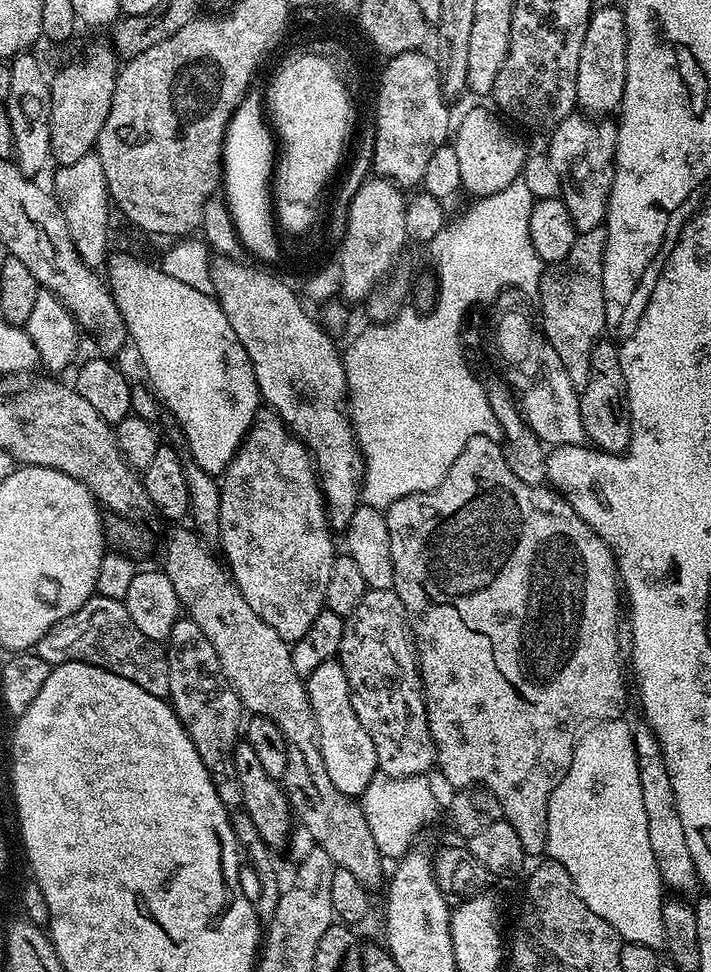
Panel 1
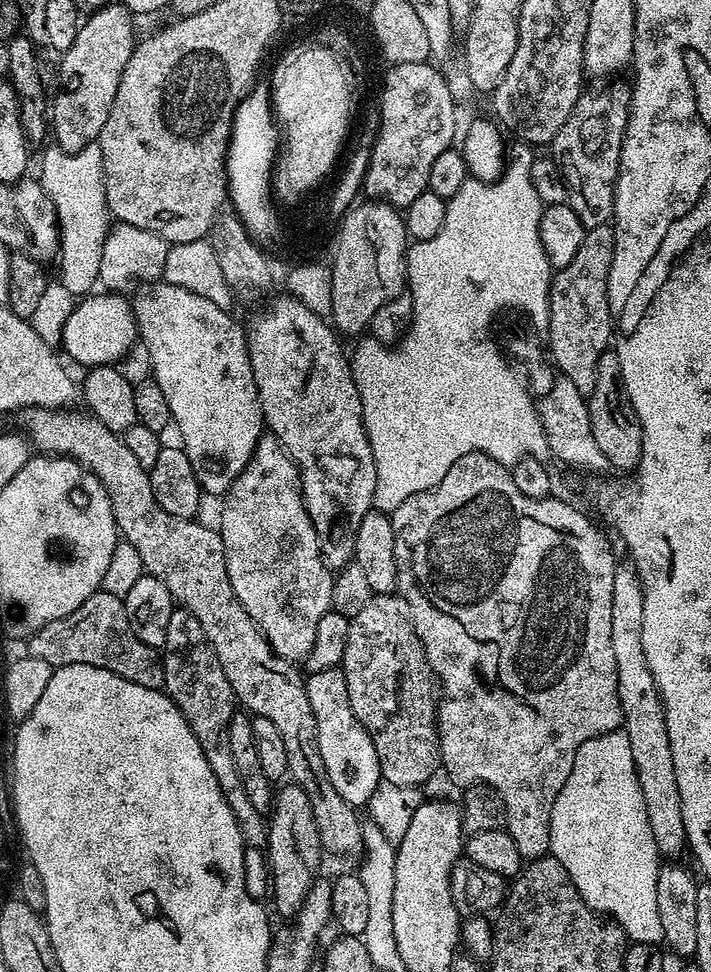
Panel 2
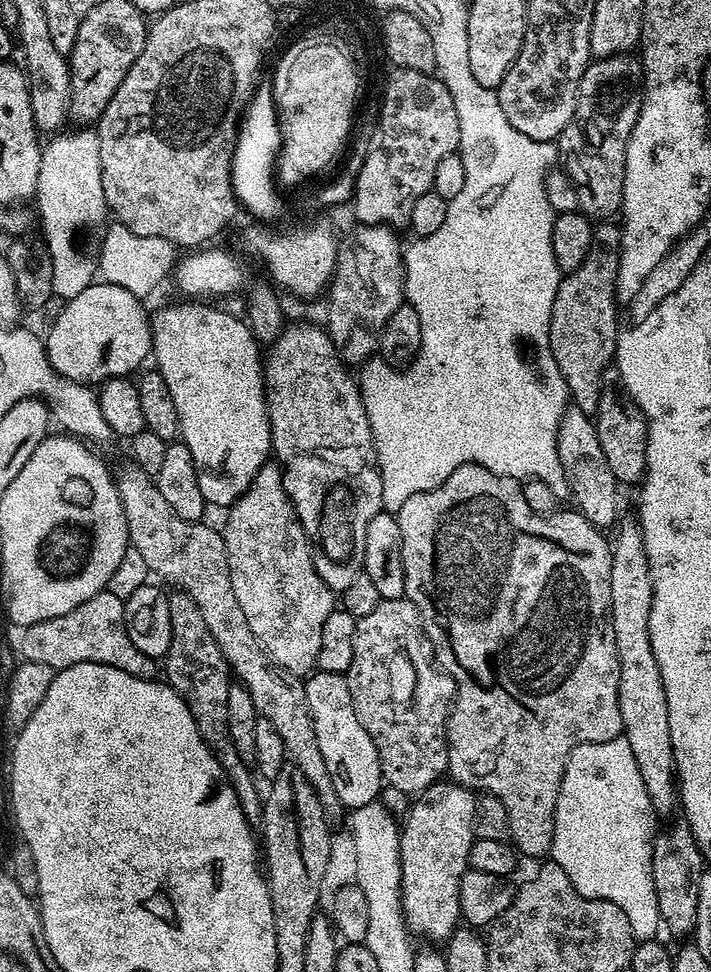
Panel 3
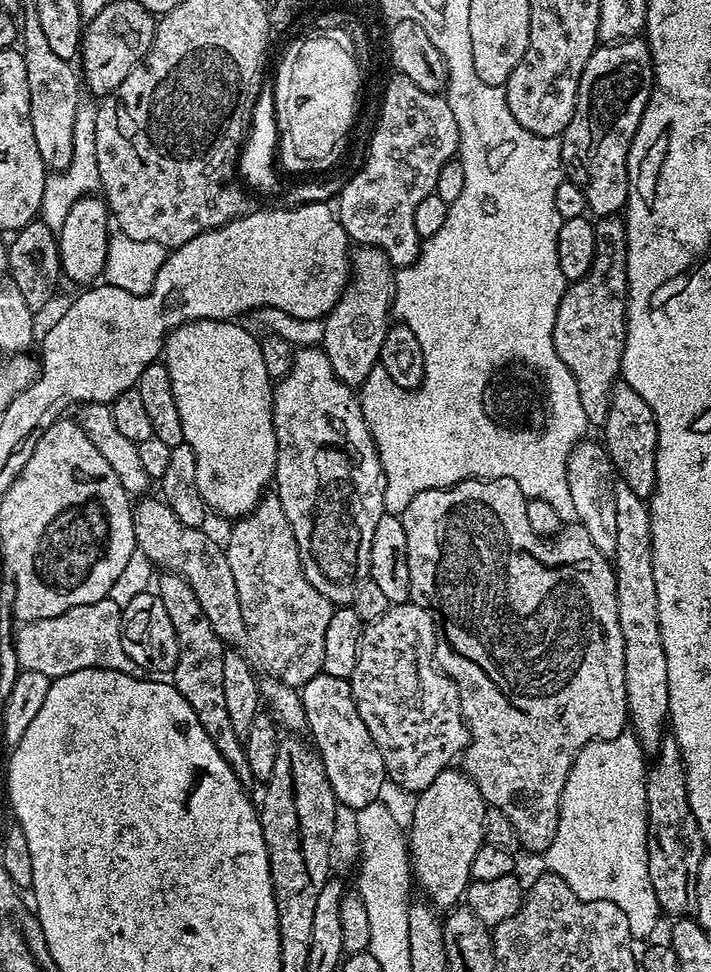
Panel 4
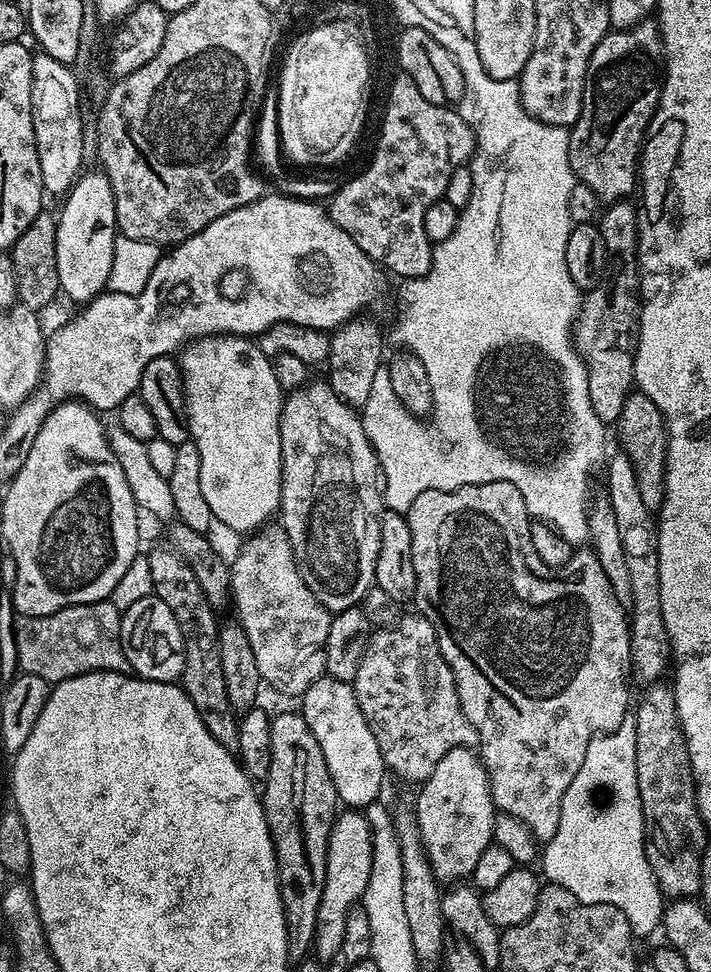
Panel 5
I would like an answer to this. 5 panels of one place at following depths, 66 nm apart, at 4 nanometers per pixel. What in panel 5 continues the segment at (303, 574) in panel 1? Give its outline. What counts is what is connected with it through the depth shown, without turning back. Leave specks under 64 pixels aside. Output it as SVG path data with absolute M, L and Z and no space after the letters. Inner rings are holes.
M269 527L249 535L240 552L240 557L230 564L232 586L230 600L236 603L238 622L242 630L246 630L246 638L250 638L250 647L254 650L254 658L258 661L258 674L265 685L277 688L284 696L303 697L306 691L320 676L325 675L326 634L330 634L330 622L333 613L321 606L318 598L306 586L302 574L296 565L296 555L290 546L290 538L283 527Z

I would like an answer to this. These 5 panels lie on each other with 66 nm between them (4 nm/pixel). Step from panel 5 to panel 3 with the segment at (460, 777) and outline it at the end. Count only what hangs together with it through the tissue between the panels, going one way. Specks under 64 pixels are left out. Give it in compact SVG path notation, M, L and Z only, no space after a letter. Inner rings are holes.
M455 782L444 783L428 787L417 799L420 801L407 809L400 829L404 921L413 937L425 936L428 942L447 941L461 923L460 883L462 874L470 867L468 855L474 839L472 820L476 817L476 796L473 789Z

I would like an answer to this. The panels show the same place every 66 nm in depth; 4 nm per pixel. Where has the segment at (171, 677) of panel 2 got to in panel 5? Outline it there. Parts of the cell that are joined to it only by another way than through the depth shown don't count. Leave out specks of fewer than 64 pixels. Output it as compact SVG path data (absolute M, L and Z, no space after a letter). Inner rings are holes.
M171 546L156 548L147 553L150 562L150 582L153 593L170 606L184 639L185 666L182 675L184 693L194 702L194 710L198 710L198 718L226 746L226 750L238 753L238 730L240 722L237 713L230 706L230 698L226 696L226 677L222 675L222 650L220 649L220 624L216 620L217 613L206 598L198 578L190 565L181 558L179 552Z

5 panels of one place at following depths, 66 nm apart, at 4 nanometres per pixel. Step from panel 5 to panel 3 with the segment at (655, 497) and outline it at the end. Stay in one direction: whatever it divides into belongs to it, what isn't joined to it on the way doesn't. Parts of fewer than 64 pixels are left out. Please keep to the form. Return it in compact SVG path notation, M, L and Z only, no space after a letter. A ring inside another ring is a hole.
M609 366L604 372L604 389L598 398L598 410L594 417L598 442L602 445L602 454L606 454L606 463L610 465L610 470L614 470L614 478L621 485L639 485L644 479L646 470L646 446L648 445L648 420L642 414L638 405L628 397L620 382L620 372L615 366Z

